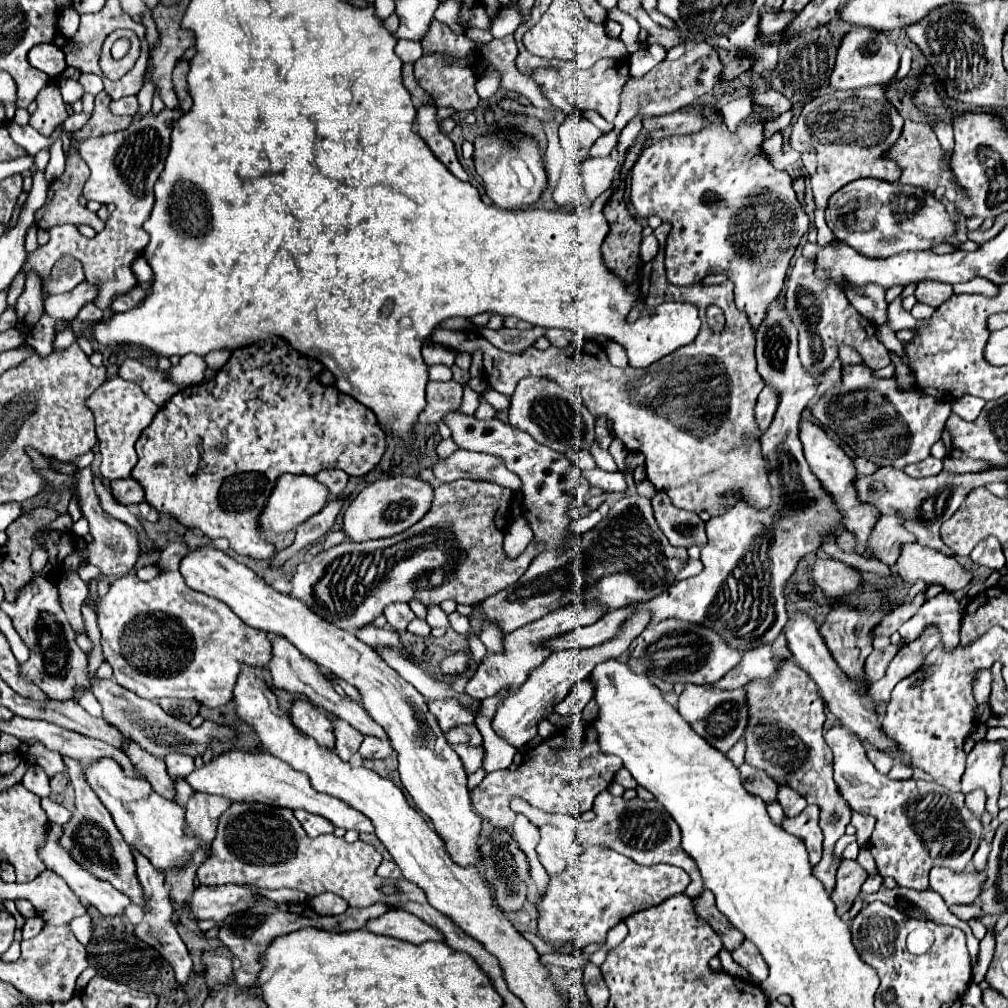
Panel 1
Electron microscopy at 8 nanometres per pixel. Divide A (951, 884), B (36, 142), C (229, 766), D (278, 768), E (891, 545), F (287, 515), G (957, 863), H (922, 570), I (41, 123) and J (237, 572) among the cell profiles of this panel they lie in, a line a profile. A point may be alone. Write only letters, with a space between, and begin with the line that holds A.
A
B
C D
E
F
G
H
I
J

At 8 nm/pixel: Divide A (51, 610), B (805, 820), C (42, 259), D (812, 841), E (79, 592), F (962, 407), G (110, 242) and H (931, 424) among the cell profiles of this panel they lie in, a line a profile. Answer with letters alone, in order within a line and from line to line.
A
B D
C G
E
F
H

